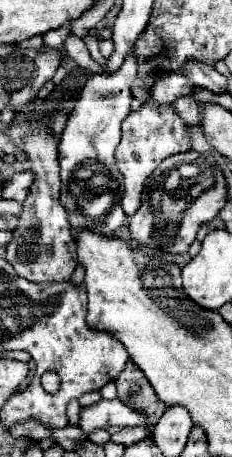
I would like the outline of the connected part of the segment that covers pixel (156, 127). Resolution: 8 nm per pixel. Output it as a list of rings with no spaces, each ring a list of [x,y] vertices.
[[[146,102],[140,110],[130,112],[130,116],[122,122],[122,140],[116,150],[116,164],[118,170],[124,176],[124,198],[122,208],[130,216],[136,212],[140,204],[140,194],[144,190],[146,178],[156,170],[156,166],[172,154],[188,152],[190,140],[188,140],[188,128],[180,120],[180,116],[172,110],[170,104],[158,104],[158,102]]]

